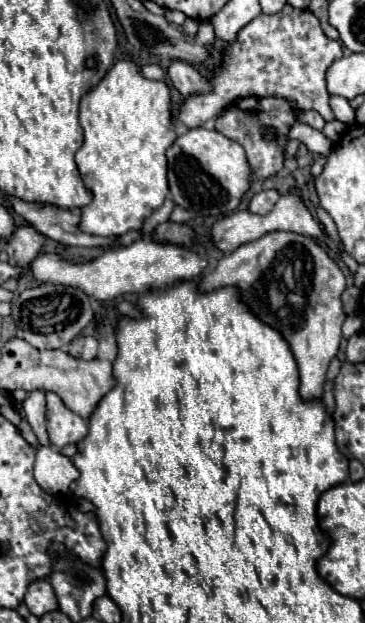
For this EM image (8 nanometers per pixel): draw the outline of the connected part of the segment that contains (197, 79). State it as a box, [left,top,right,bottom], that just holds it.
[167,60,211,96]

